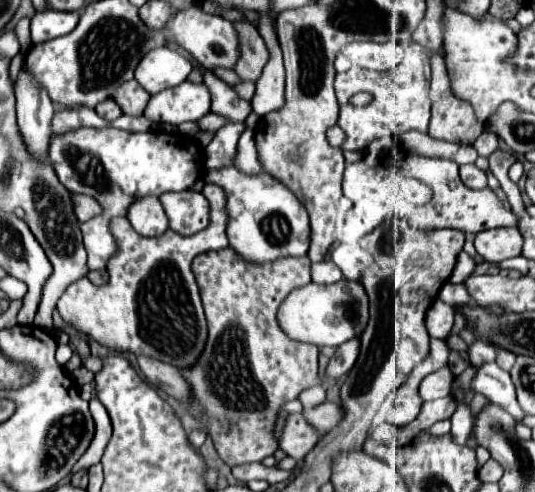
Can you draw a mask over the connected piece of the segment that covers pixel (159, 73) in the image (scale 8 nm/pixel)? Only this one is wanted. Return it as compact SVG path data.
M161 47L149 51L141 59L141 65L137 65L135 69L135 79L141 83L143 89L155 95L163 89L183 83L191 71L193 65L187 57L169 47Z

